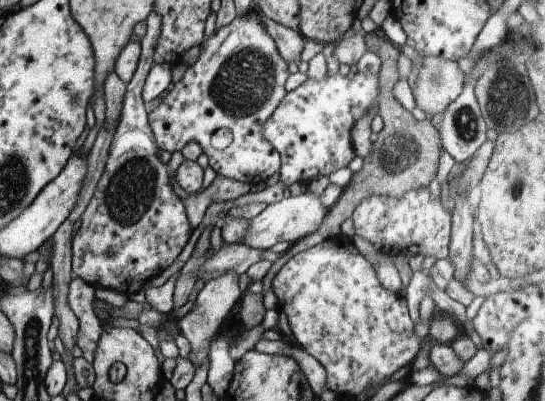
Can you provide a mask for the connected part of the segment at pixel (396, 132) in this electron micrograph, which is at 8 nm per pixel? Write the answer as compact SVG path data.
M365 34L365 43L369 52L377 54L377 57L381 60L381 69L379 74L379 95L378 95L378 107L379 114L383 118L383 129L378 133L377 140L373 142L371 147L371 153L364 157L362 168L353 173L351 181L348 185L343 187L342 194L339 199L329 207L329 213L325 217L325 221L321 224L321 227L315 233L300 239L297 243L291 245L282 258L277 260L271 265L269 273L262 281L262 291L257 294L248 293L245 291L240 298L241 303L241 322L246 330L253 329L263 323L263 319L267 317L269 311L263 306L263 297L267 291L271 290L272 280L275 275L281 270L283 265L287 263L294 255L315 247L315 245L323 243L325 239L340 235L341 223L345 219L352 217L352 213L363 201L371 195L375 194L387 194L388 196L401 197L405 195L407 191L419 189L419 187L428 187L429 183L435 179L437 175L437 169L439 169L439 159L441 159L441 153L443 153L442 141L440 133L431 124L430 120L417 120L413 117L413 114L407 110L401 103L395 98L393 89L395 89L395 83L399 79L399 67L397 61L399 61L399 55L401 55L402 48L391 43L387 37L381 39L377 35Z

